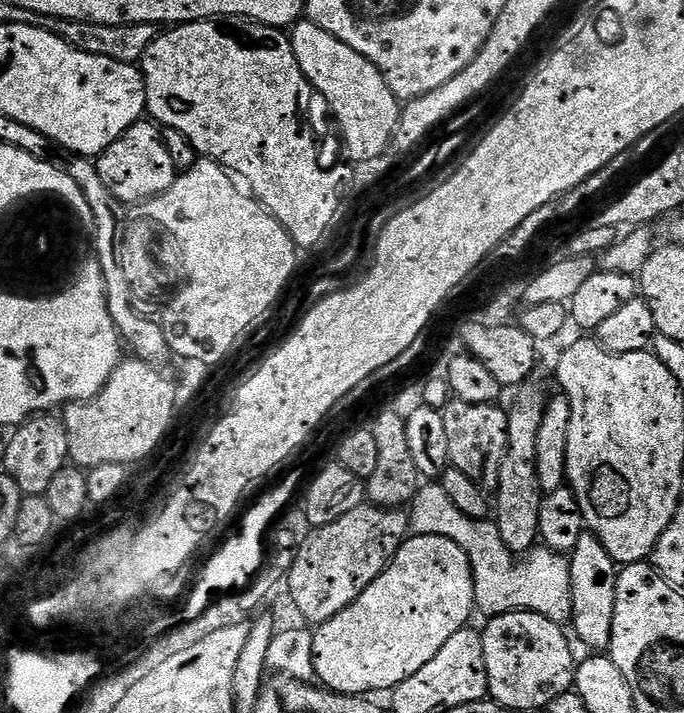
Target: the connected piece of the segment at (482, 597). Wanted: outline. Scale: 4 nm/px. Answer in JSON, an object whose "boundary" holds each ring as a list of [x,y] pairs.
{"boundary":[[[438,482],[421,483],[407,513],[409,529],[415,535],[450,538],[458,542],[458,546],[462,546],[474,574],[476,606],[481,613],[485,612],[485,617],[501,616],[507,612],[537,612],[561,626],[567,625],[572,620],[571,566],[565,553],[537,546],[523,558],[517,558],[506,546],[506,542],[502,542],[502,534],[495,522],[491,519],[475,520],[462,514],[462,510],[458,510],[458,506],[450,502],[450,494],[446,494],[446,490]]]}

